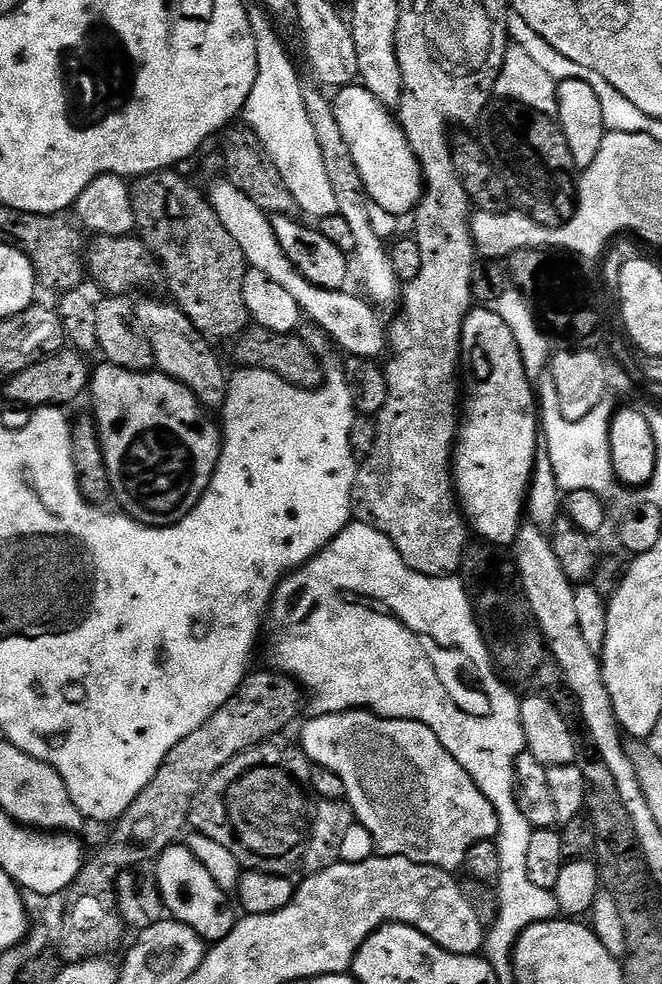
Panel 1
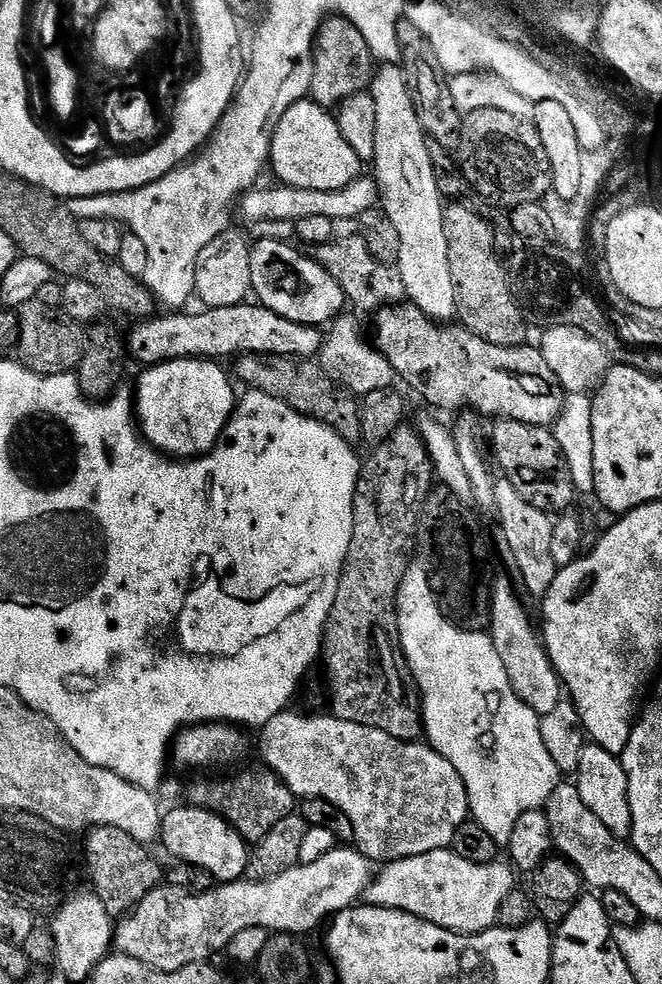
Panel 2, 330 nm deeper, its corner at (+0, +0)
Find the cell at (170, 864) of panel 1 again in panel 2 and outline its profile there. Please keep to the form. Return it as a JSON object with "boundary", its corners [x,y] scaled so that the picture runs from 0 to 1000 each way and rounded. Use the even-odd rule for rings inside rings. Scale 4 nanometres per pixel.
{"boundary":[[[260,821],[246,826],[242,839],[242,854],[248,862],[261,870],[260,874],[273,878],[290,878],[302,885],[314,887],[322,895],[370,893],[375,884],[378,859],[329,827],[310,821]]]}

